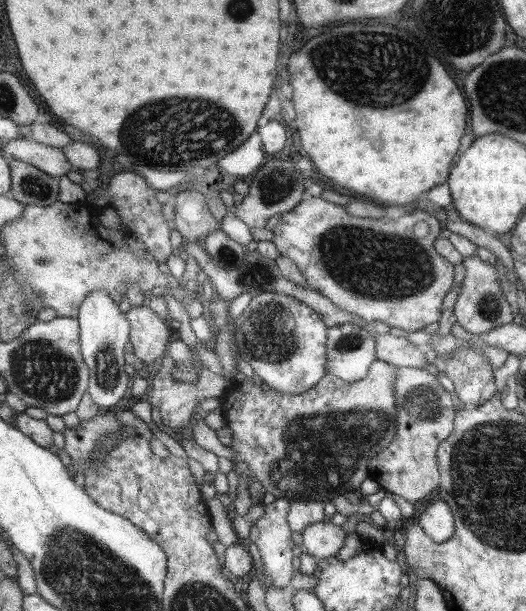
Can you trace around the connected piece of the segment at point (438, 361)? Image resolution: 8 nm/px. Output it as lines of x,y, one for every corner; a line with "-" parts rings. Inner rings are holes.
458,348
450,356
427,353
428,361
437,365
453,382
461,406
477,407
496,395
494,370
492,366
484,364
478,352

